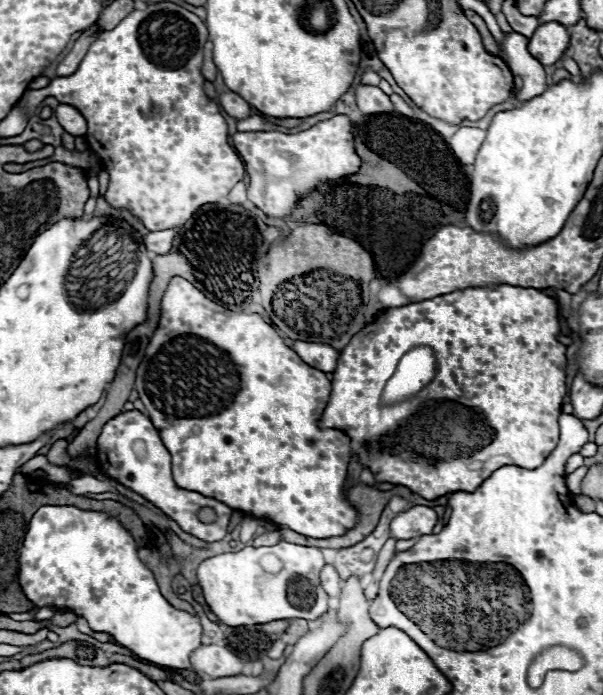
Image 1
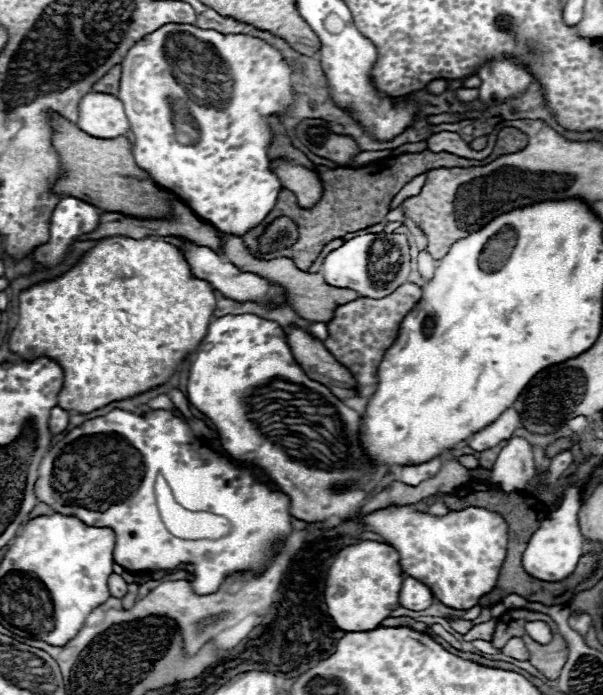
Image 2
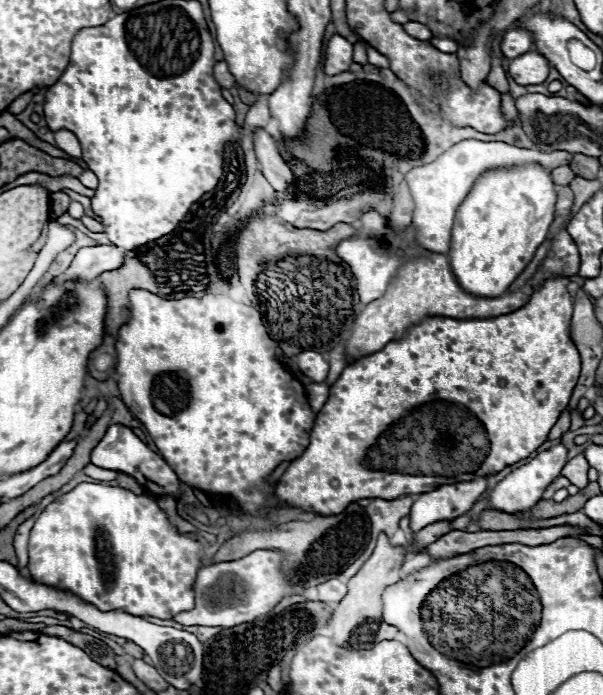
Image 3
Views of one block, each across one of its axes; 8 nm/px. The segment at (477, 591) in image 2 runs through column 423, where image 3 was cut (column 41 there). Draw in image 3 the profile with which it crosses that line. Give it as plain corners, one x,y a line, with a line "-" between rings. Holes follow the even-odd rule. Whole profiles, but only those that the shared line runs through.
80,482
74,490
58,496
54,502
50,502
44,508
44,512
38,516
38,520
34,522
34,528
30,532
28,552
30,552
28,568
30,568
30,574
36,582
50,584
50,586
56,586
56,588
62,588
62,590
70,590
78,598
94,604
96,608
100,608
102,612
124,610
124,612
134,614
134,616
154,616
154,618
160,618
160,620
174,620
176,614
188,612
188,610
194,608
194,582
196,582
196,574
202,568
202,560
204,560
204,546
196,538
178,532
178,528
170,522
170,518
156,504
154,498
136,496
136,494
124,490
124,488
118,488
118,486
104,486
104,484
94,484
94,482

